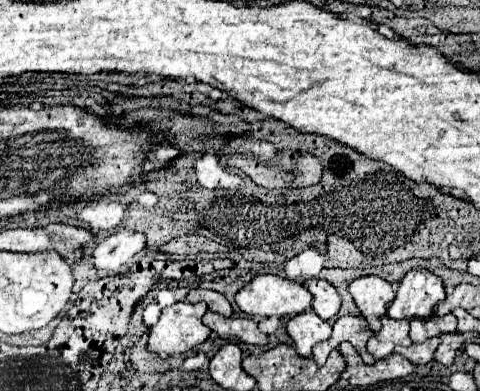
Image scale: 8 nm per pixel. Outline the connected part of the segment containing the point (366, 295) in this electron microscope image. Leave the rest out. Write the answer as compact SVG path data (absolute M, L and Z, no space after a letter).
M367 275L361 279L355 279L349 285L349 293L355 299L355 305L359 307L361 315L367 319L367 329L377 333L381 329L381 317L387 313L389 303L395 299L395 291L389 281Z

